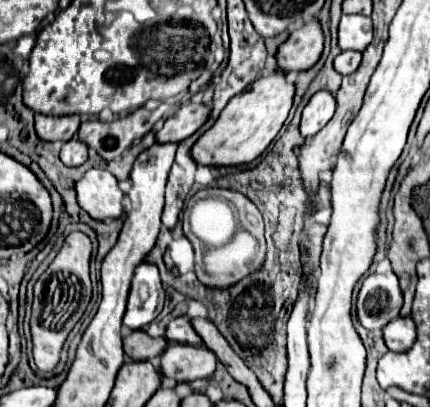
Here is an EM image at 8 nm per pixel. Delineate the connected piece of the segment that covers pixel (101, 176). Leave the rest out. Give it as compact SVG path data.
M100 168L88 170L74 186L78 206L88 212L94 220L120 218L124 214L122 198L124 194L118 188L118 180Z

